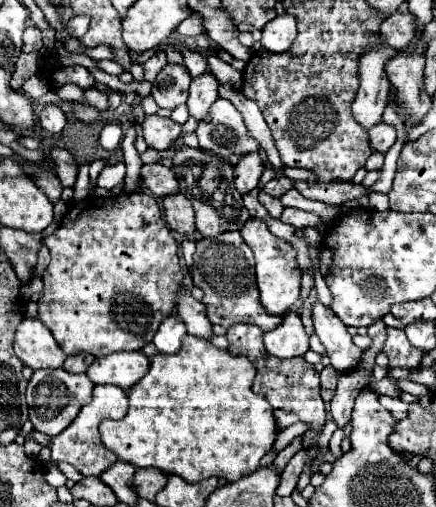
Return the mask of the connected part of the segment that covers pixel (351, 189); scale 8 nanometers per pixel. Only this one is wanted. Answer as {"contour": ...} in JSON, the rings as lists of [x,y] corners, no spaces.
{"contour":[[[294,181],[294,189],[298,189],[306,199],[322,201],[334,207],[340,207],[346,201],[358,199],[366,193],[366,187],[354,185],[350,181],[332,181],[332,183],[314,183],[314,185],[308,185],[304,181]]]}

